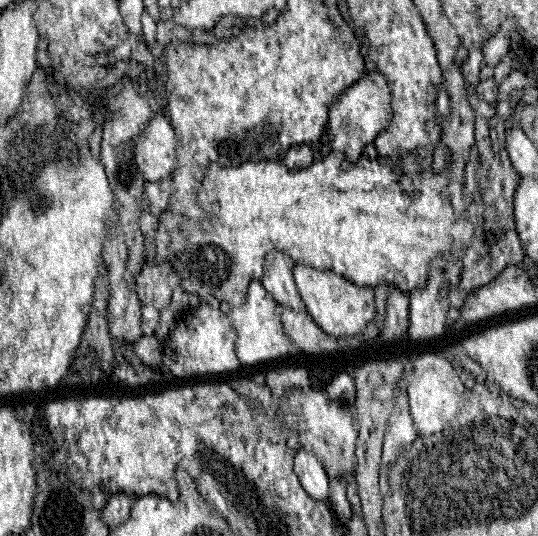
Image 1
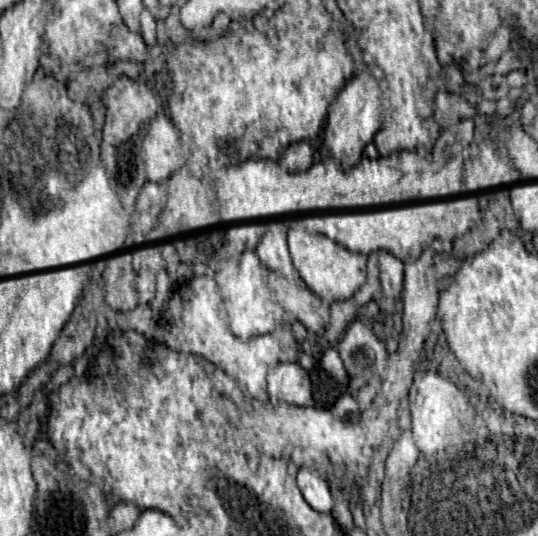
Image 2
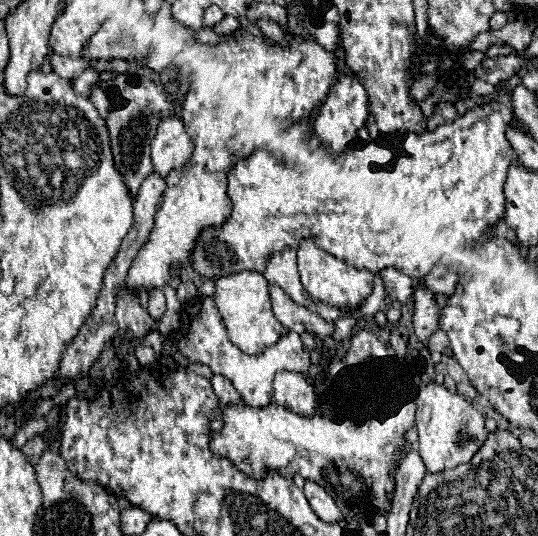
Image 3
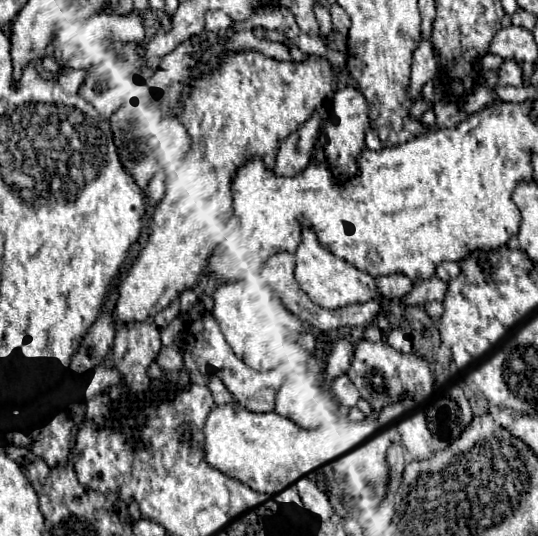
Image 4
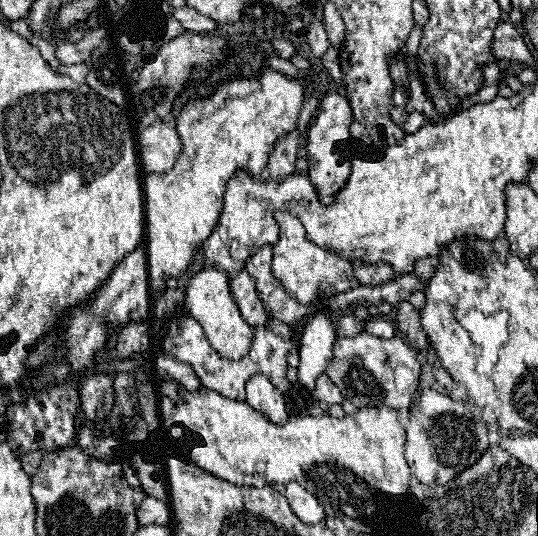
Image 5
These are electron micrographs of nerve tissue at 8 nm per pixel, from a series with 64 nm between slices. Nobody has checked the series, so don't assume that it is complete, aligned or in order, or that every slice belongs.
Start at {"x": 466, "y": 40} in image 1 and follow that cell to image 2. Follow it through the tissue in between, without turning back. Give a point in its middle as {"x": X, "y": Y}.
{"x": 467, "y": 8}

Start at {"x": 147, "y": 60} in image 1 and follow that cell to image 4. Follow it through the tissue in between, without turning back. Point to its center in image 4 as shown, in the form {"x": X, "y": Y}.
{"x": 100, "y": 29}

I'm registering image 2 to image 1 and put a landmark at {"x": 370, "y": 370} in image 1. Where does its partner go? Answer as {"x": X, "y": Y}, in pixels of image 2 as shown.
{"x": 375, "y": 393}

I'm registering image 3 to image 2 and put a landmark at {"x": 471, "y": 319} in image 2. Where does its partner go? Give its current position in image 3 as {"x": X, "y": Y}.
{"x": 478, "y": 331}

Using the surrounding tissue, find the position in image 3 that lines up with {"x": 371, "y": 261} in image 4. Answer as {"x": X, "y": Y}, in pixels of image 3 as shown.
{"x": 370, "y": 257}

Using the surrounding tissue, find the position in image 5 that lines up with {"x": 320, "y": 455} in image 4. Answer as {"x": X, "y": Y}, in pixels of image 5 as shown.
{"x": 296, "y": 445}

